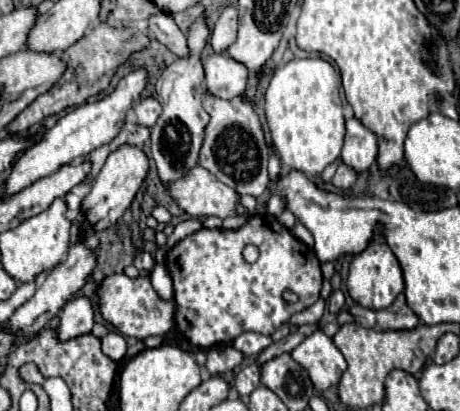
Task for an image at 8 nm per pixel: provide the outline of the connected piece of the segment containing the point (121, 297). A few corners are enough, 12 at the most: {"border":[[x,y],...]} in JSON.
{"border":[[149,275],[105,277],[103,321],[125,337],[165,335],[175,301]]}

